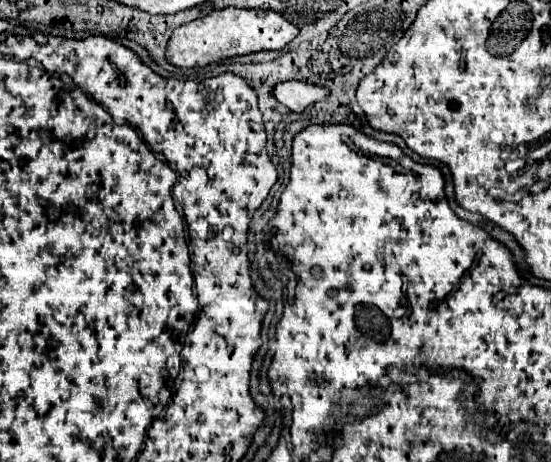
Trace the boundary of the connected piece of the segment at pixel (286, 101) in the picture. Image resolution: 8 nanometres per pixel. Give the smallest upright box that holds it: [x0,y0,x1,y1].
[274,80,328,112]

